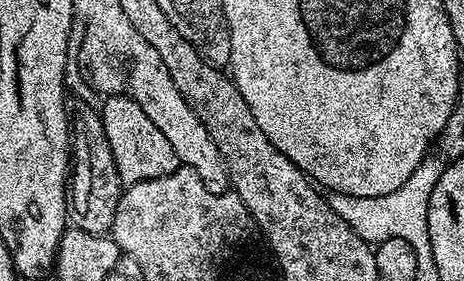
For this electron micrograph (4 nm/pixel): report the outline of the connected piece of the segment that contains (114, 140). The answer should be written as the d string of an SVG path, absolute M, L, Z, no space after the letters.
M108 96L102 101L101 115L105 126L105 138L109 138L109 150L113 150L113 162L117 162L117 174L126 186L142 180L161 178L173 174L180 168L177 150L169 146L165 134L153 126L145 110L129 96Z

